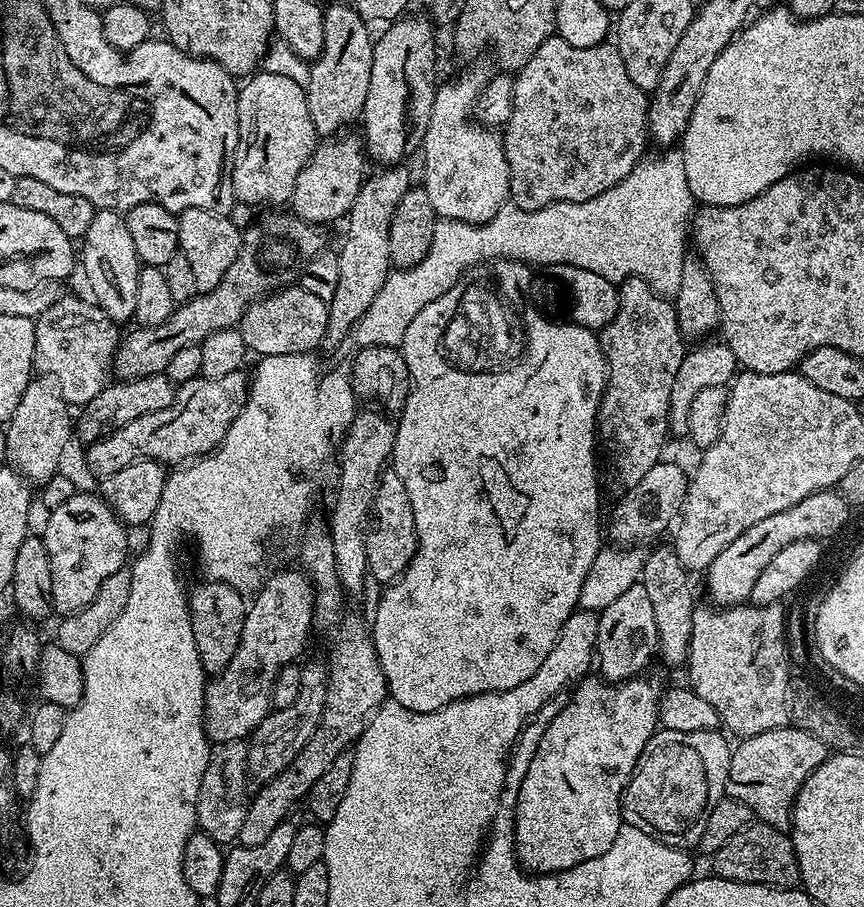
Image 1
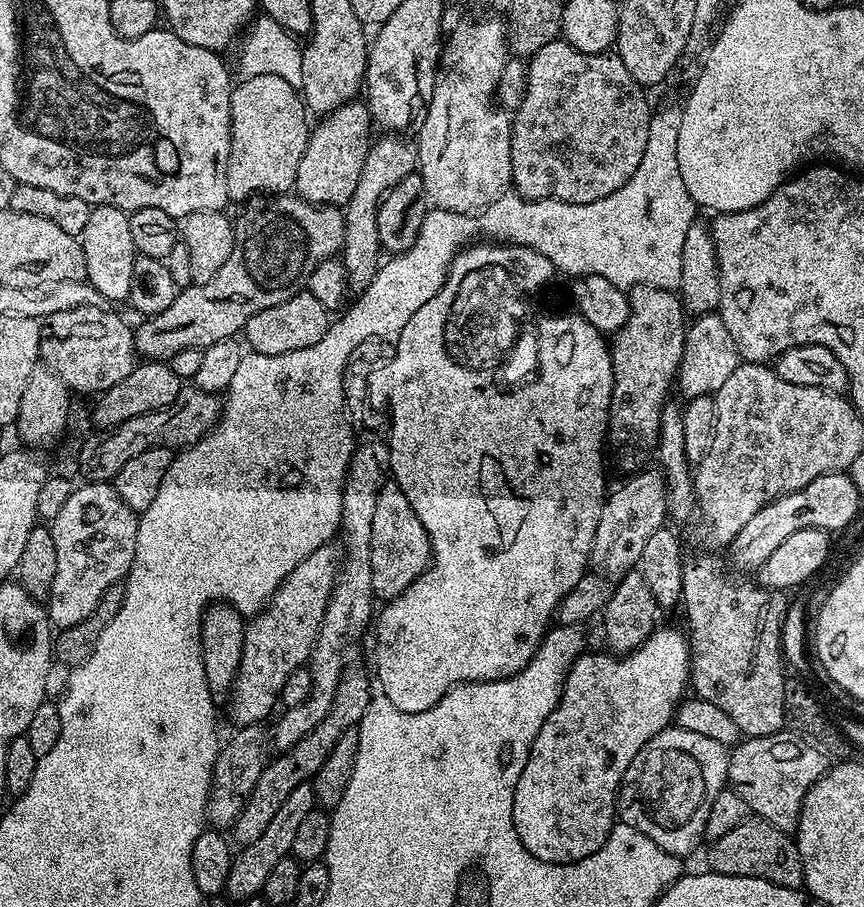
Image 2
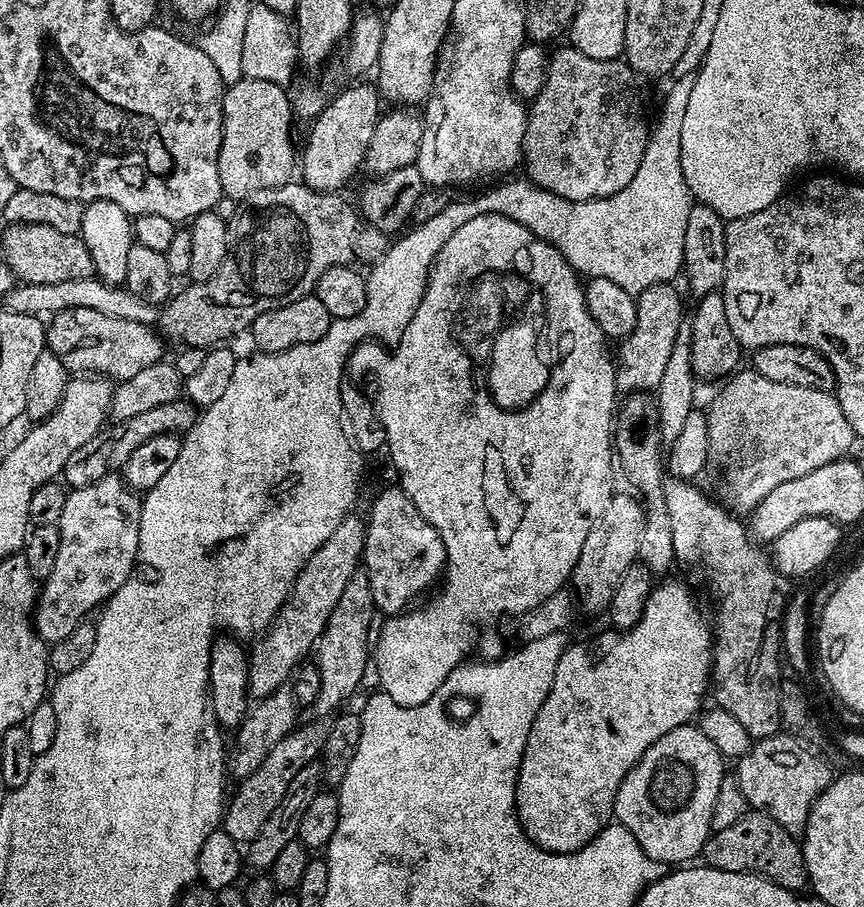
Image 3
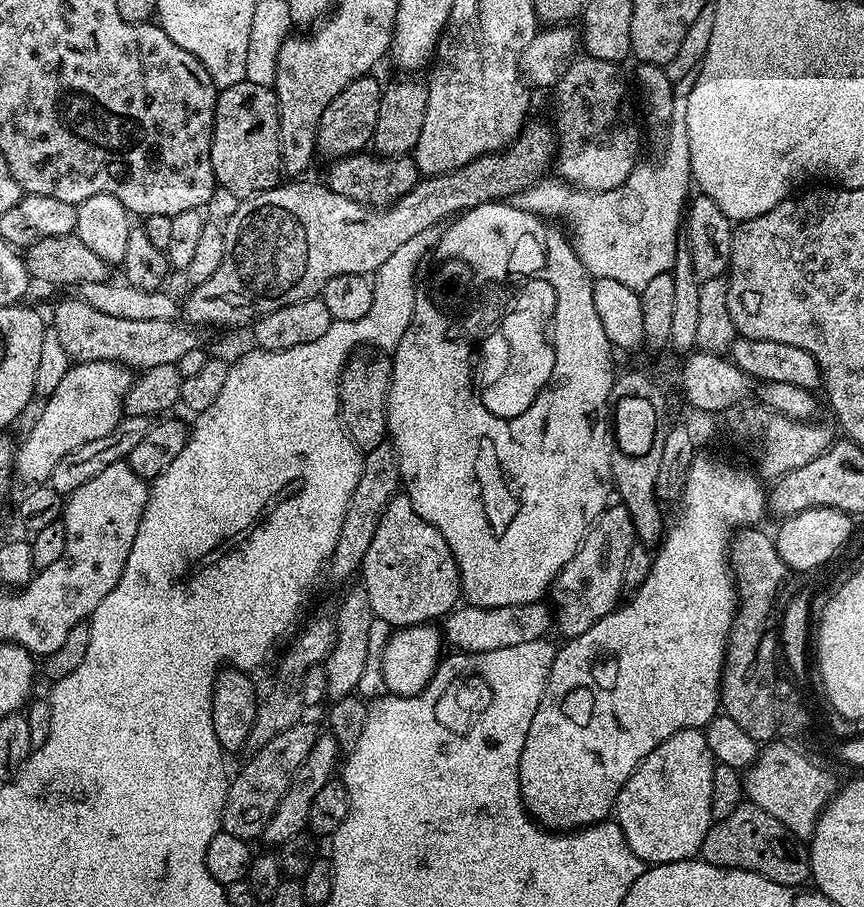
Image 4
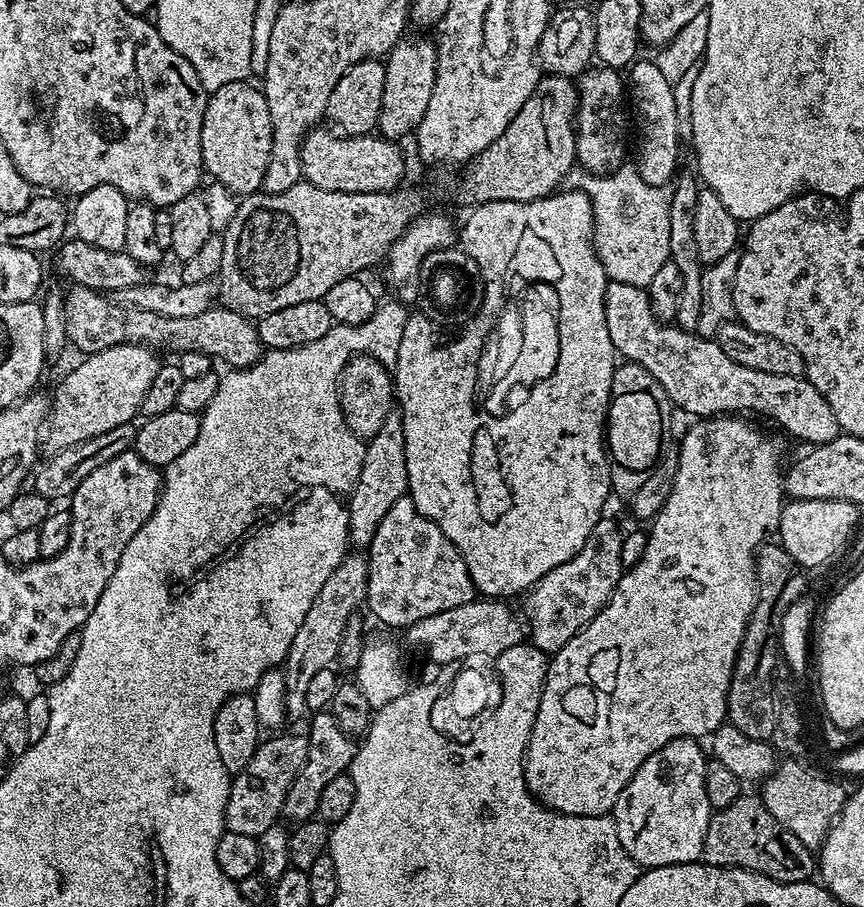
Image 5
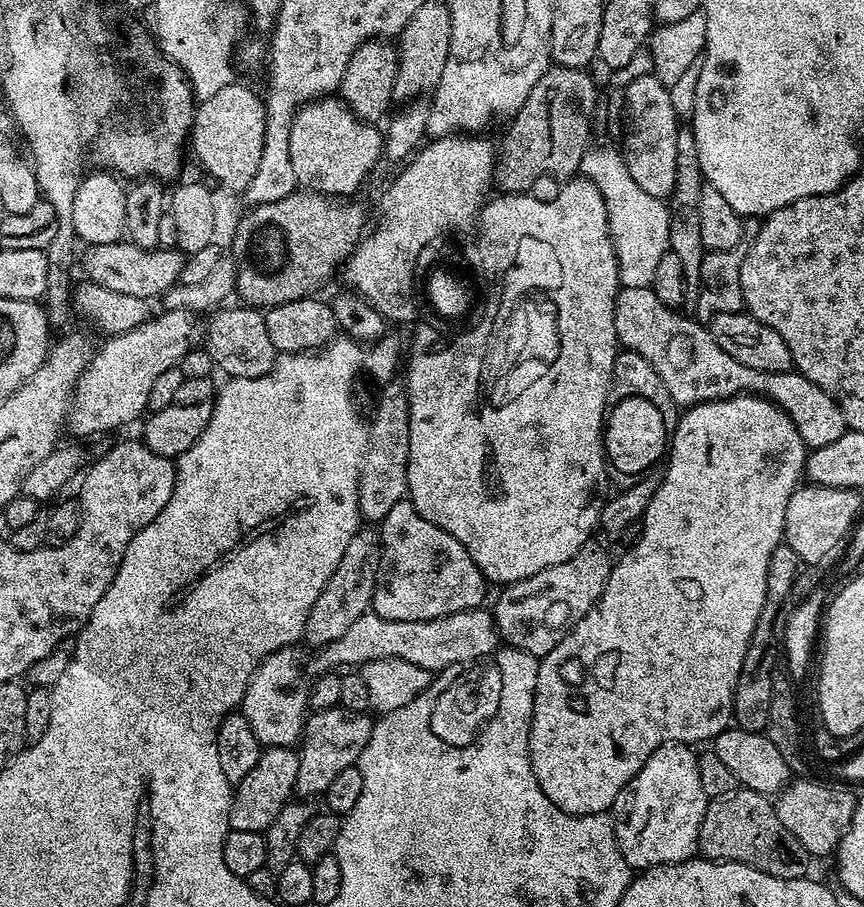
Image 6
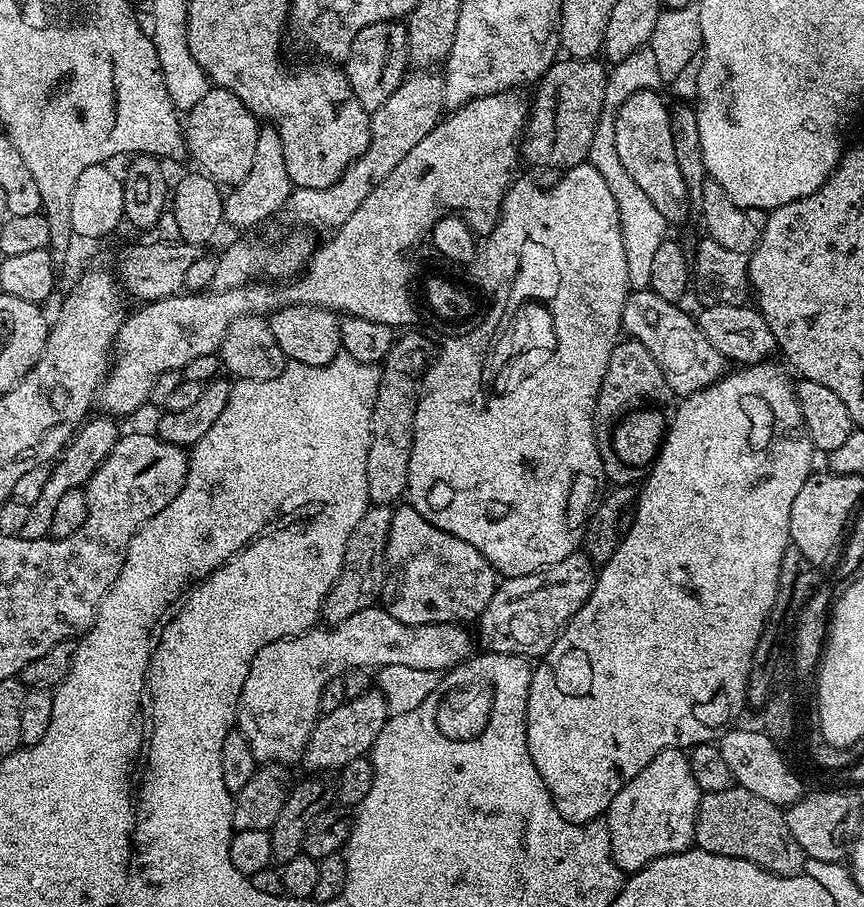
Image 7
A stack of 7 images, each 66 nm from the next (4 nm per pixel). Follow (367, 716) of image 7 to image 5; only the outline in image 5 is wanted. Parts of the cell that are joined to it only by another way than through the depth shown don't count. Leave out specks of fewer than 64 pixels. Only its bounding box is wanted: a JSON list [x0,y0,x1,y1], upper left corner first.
[282,711,357,822]

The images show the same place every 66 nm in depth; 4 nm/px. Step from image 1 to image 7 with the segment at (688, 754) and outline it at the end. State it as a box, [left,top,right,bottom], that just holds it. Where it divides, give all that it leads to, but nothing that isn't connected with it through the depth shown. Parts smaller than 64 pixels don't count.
[606,748,701,872]

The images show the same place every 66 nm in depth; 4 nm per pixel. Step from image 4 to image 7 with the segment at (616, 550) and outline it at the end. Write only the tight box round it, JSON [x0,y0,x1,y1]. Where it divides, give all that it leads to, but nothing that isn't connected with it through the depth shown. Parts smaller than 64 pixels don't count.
[478,550,598,658]

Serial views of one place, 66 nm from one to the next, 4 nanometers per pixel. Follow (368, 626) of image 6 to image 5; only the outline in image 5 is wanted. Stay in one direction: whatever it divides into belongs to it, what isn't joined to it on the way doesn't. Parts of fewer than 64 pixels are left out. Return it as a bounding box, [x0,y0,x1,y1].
[406,598,526,666]

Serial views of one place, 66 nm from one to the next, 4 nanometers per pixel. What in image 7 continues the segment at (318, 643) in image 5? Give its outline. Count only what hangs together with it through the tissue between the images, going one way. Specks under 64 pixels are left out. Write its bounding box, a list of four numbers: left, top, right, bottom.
[322,506,393,626]

